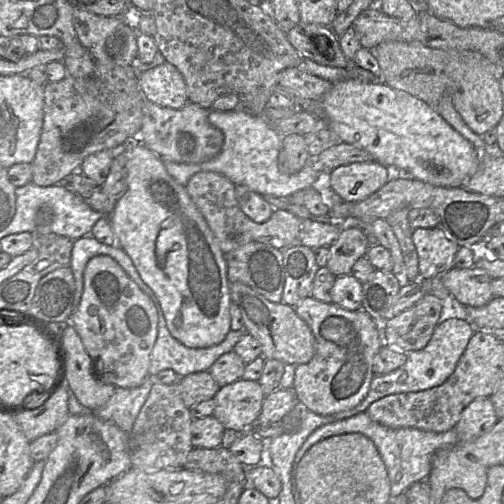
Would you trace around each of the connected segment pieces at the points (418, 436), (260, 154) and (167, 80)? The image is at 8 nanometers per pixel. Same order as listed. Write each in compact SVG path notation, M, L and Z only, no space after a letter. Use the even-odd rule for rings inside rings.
M363 412L314 430L297 452L295 463L298 463L305 453L318 442L333 436L353 433L363 434L375 444L388 473L391 497L404 493L415 482L426 480L431 471L434 454L458 443L458 436L454 428L445 432L431 432L416 428L392 429L373 421L366 412Z
M244 110L209 111L210 124L223 133L221 151L212 159L200 164L177 163L163 160L167 173L180 185L185 186L189 179L201 171L219 173L235 185L246 186L262 196L290 197L294 193L317 186L324 175L315 166L313 158L296 173L284 174L278 169L278 154L282 149L282 135L260 116L253 116Z
M168 62L142 72L138 80L142 94L158 106L181 109L189 102L183 75Z

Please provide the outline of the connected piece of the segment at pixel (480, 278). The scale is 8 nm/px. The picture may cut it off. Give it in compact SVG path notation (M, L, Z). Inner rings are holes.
M452 268L439 279L461 307L482 307L494 298L491 291L492 278L482 268Z

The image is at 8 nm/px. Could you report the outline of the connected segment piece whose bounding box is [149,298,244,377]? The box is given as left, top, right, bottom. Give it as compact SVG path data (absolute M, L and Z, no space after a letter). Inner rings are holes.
M152 299L158 312L157 338L149 365L149 375L152 377L166 369L173 370L178 377L208 371L220 356L233 351L244 334L244 330L230 330L225 339L217 345L199 349L188 348L171 335L158 299Z

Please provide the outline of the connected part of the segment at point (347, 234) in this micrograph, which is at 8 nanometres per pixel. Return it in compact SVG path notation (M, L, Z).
M357 225L344 226L329 246L326 267L335 277L350 274L355 262L365 257L367 250L366 232Z

